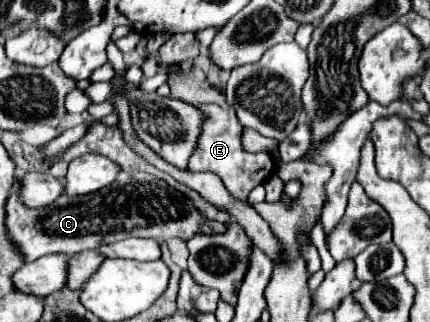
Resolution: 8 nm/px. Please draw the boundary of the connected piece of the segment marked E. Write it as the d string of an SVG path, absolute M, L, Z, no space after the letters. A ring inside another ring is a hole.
M170 64L166 70L170 70L168 86L174 98L184 100L186 104L202 110L204 122L202 122L202 134L198 136L198 146L194 148L194 154L190 156L188 168L192 172L214 172L222 178L224 186L234 194L236 198L246 200L250 190L270 178L276 170L276 162L272 154L266 152L246 152L242 148L242 126L236 118L234 108L226 102L224 90L216 86L206 86L206 74L198 66L190 66L188 72L180 64Z

